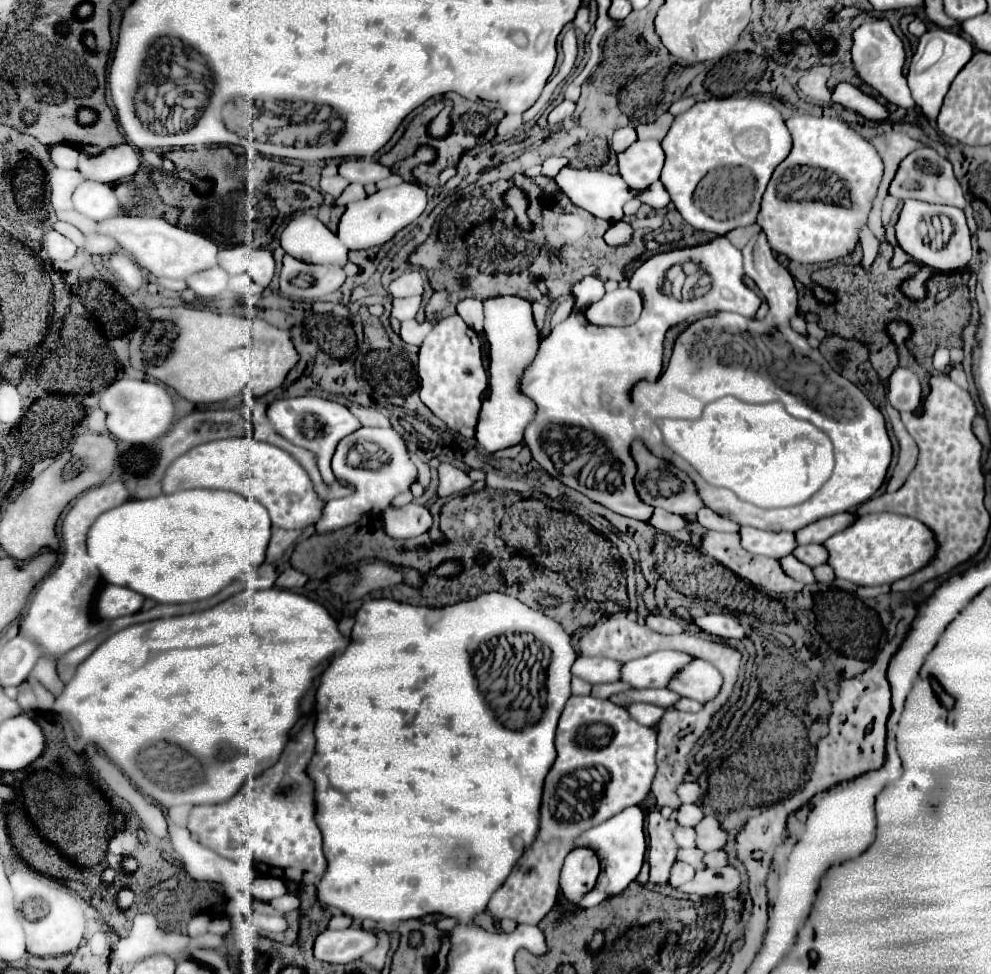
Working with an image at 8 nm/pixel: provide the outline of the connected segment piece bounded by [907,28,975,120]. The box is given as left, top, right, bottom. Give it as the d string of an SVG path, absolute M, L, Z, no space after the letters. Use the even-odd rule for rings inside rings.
M931 28L919 38L919 46L917 46L917 52L913 54L911 68L907 74L907 82L913 92L913 100L915 100L917 108L921 108L921 112L927 120L937 120L941 102L943 102L953 78L973 58L973 54L975 54L975 50L969 40L965 40L963 36L953 34L951 30L945 30L945 28Z

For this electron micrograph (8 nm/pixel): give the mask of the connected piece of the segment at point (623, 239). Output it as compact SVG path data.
M615 222L615 224L607 230L607 234L605 234L605 242L611 244L611 246L627 244L631 232L633 232L633 229L627 222Z

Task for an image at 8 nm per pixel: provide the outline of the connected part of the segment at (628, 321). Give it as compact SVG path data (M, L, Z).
M631 288L605 294L587 310L587 320L597 326L631 326L639 320L641 296Z

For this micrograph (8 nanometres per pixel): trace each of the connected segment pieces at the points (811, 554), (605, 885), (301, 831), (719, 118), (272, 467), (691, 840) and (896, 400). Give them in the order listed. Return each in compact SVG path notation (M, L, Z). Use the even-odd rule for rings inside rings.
M823 544L799 546L799 548L795 548L793 556L795 556L799 562L803 562L803 564L807 564L807 566L811 566L811 568L821 566L821 564L827 564L827 560L829 560L827 548L825 548Z
M629 806L623 812L615 814L613 818L605 820L597 828L589 828L575 840L575 848L591 848L599 862L601 862L601 874L595 884L595 890L591 890L581 901L575 904L578 908L591 908L601 904L607 898L619 896L639 874L643 862L645 862L645 832L643 832L645 812L639 806Z
M307 724L297 736L291 738L281 760L275 766L267 768L263 774L249 778L245 786L229 802L215 806L195 806L189 816L189 826L187 826L189 832L197 836L199 844L203 844L205 848L217 852L227 860L233 862L249 860L255 866L261 864L263 868L267 868L267 872L271 872L271 876L287 878L301 886L319 884L319 880L327 872L327 860L323 854L321 830L315 822L315 784L307 774L307 766L313 754L315 754L313 724Z
M729 96L729 98L709 98L705 102L697 102L693 108L679 114L673 120L661 146L665 150L665 166L661 172L661 182L671 194L671 202L677 206L681 216L693 228L723 236L733 228L749 226L755 222L761 194L773 170L777 168L779 162L783 162L783 158L787 158L793 144L781 112L771 102L761 98ZM721 166L747 168L757 180L755 200L751 202L749 210L731 220L715 220L707 216L701 208L697 208L693 202L693 192L697 184L703 180L703 176Z
M251 436L213 440L179 456L167 468L163 478L163 492L173 494L177 490L191 488L219 488L243 494L251 500L259 500L269 510L273 526L283 530L305 530L315 526L323 518L325 510L325 500L315 492L309 474L297 460L285 450L257 442Z
M679 826L674 831L675 841L679 844L679 848L697 848L696 832L694 826Z
M897 368L889 378L889 404L899 412L913 412L921 404L921 382L913 370Z

